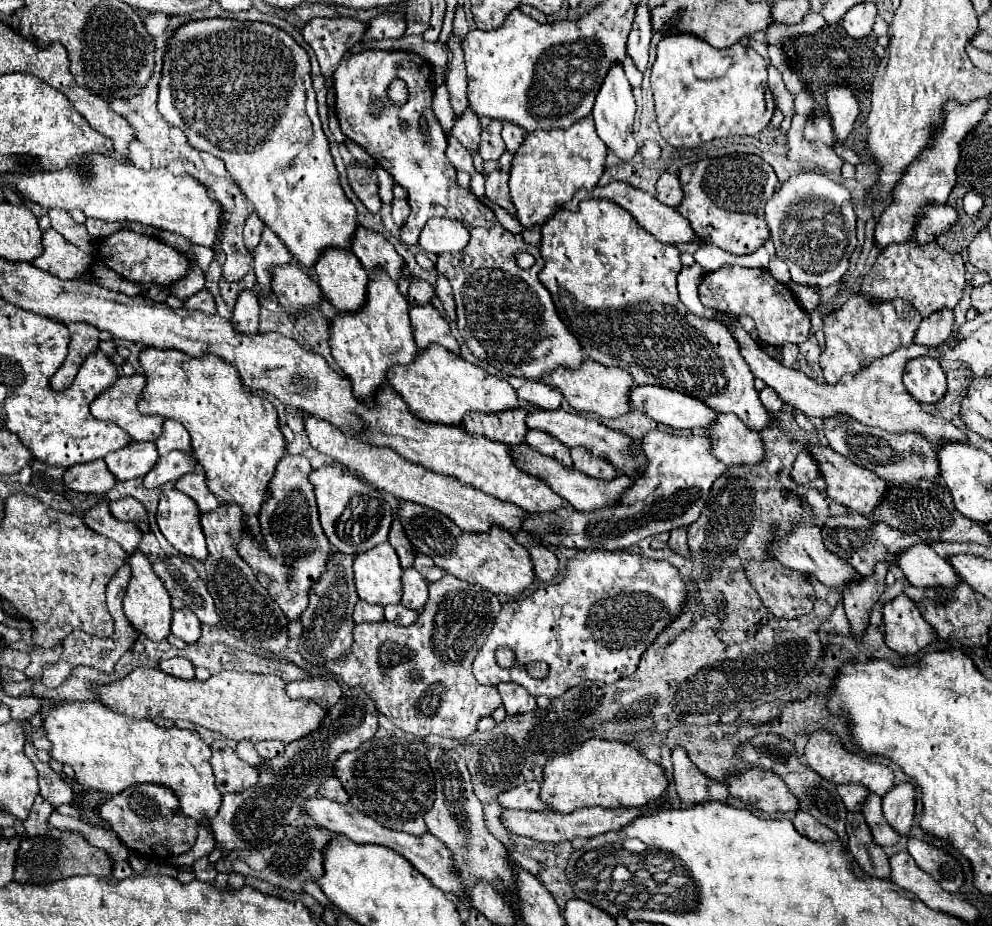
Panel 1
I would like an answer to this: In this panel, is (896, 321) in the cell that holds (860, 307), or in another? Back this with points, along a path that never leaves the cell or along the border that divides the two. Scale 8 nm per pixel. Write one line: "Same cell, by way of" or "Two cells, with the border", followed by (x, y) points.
Same cell, by way of (866, 308), (880, 327)

